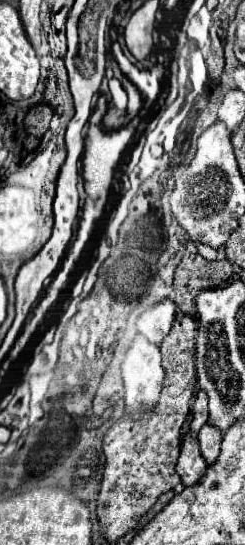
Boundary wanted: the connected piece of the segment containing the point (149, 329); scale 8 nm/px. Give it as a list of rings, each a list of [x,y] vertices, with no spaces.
[[[162,300],[156,306],[142,312],[142,316],[138,318],[138,332],[142,336],[146,336],[152,344],[160,346],[160,342],[170,332],[174,316],[176,316],[174,302],[172,300]]]

